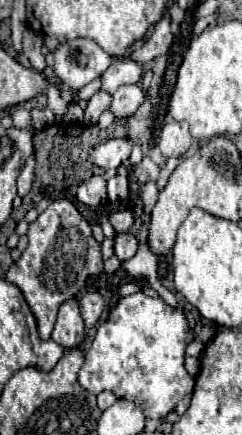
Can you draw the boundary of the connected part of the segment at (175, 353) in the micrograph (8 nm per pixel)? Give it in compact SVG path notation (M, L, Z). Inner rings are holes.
M143 291L121 297L119 303L111 309L107 321L97 327L91 349L85 355L85 363L79 369L79 383L89 393L113 391L119 399L127 397L135 405L141 405L147 419L161 419L167 413L175 411L177 403L193 389L195 379L185 371L185 347L195 339L193 329L183 313L183 309L169 307L161 297L149 297Z

